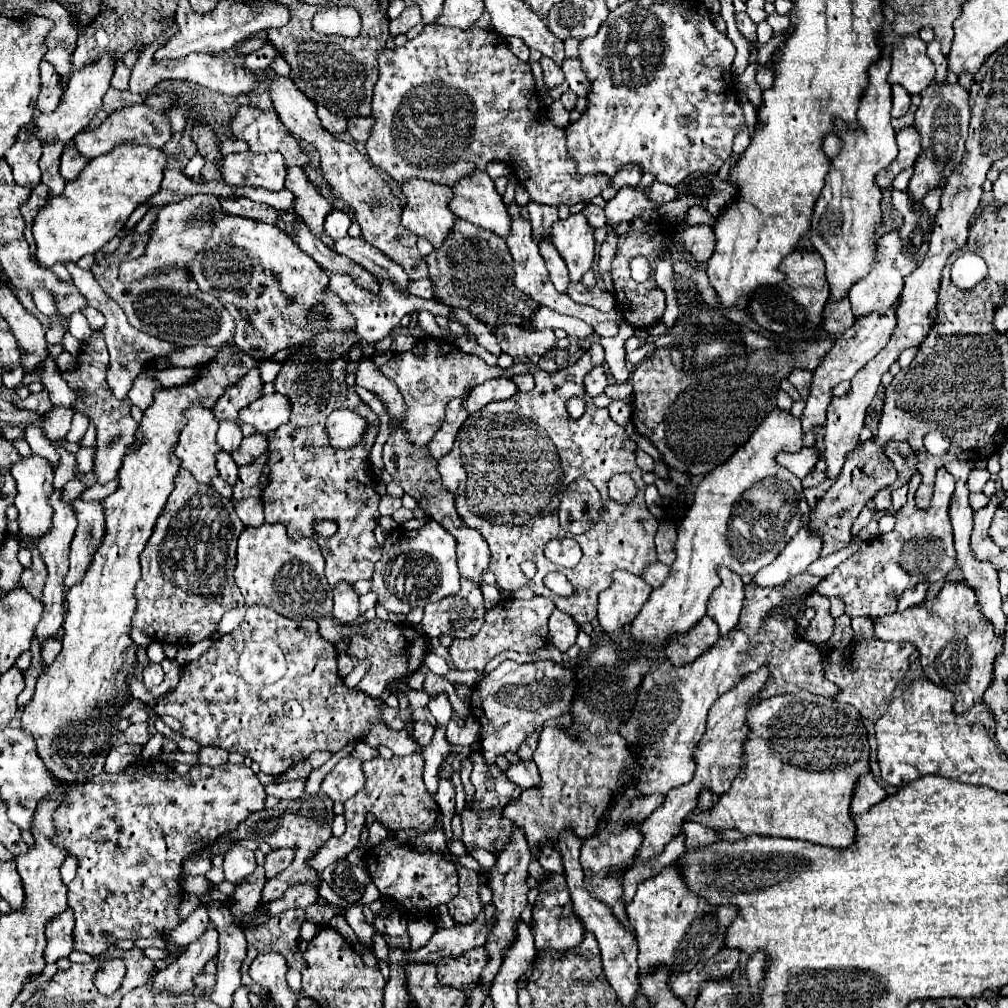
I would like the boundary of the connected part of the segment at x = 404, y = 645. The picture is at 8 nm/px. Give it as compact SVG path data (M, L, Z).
M322 618L318 622L318 630L322 634L322 638L326 638L328 642L332 642L334 646L342 640L348 638L350 646L346 650L348 656L354 656L358 660L366 660L370 664L368 672L364 674L364 678L360 680L360 684L356 686L358 690L370 694L370 696L380 696L390 684L398 684L400 680L412 676L414 672L420 670L420 666L424 664L424 658L430 650L430 642L428 638L418 632L416 628L412 628L410 624L394 624L394 622L384 622L384 620L370 620L364 624L346 624L342 626L340 622L334 622L334 618Z

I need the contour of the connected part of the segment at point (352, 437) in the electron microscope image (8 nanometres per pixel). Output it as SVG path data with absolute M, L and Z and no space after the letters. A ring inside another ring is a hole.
M334 410L326 421L330 444L334 448L353 448L363 440L365 420L354 410Z

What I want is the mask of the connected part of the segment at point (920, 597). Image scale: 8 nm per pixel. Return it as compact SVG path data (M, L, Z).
M920 582L918 586L906 590L906 592L902 594L900 602L898 602L898 612L906 610L908 606L914 606L914 604L924 602L924 598L926 598L926 588L928 588L928 584L926 584L926 582Z

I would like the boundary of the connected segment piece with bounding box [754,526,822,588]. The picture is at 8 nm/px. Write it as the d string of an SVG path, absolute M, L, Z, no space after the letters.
M806 526L798 530L798 534L786 544L782 554L768 566L764 566L756 576L756 586L780 586L786 580L794 578L796 574L804 572L808 564L812 564L818 558L818 550L822 546L822 540L808 532Z

